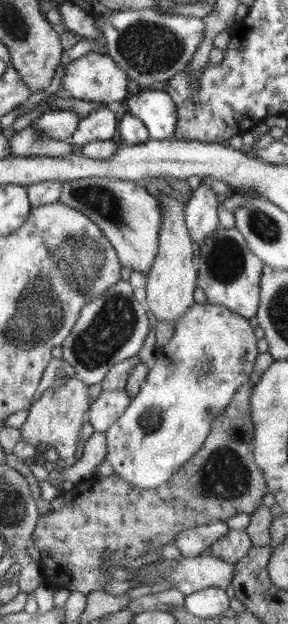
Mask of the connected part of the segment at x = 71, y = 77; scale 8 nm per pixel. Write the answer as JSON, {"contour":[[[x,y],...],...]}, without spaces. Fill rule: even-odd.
{"contour":[[[91,51],[66,65],[61,84],[65,90],[69,91],[69,97],[108,104],[113,101],[123,102],[125,100],[128,95],[129,81],[125,71],[119,69],[111,56]]]}

